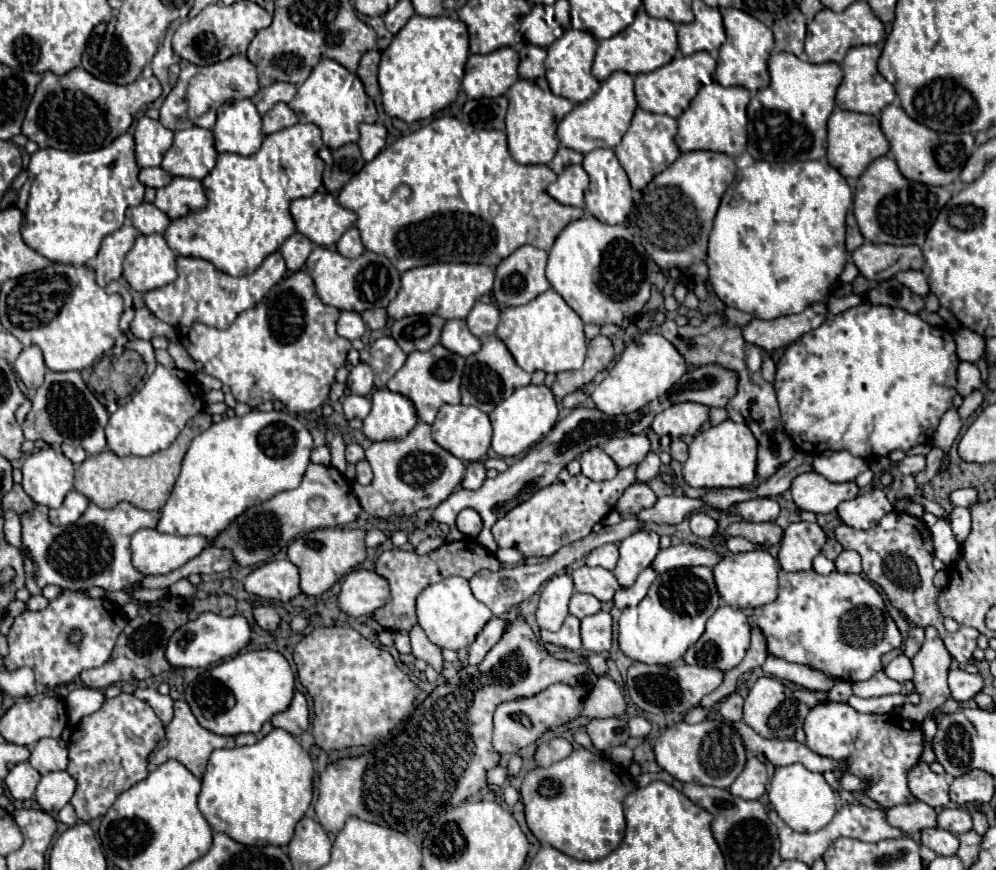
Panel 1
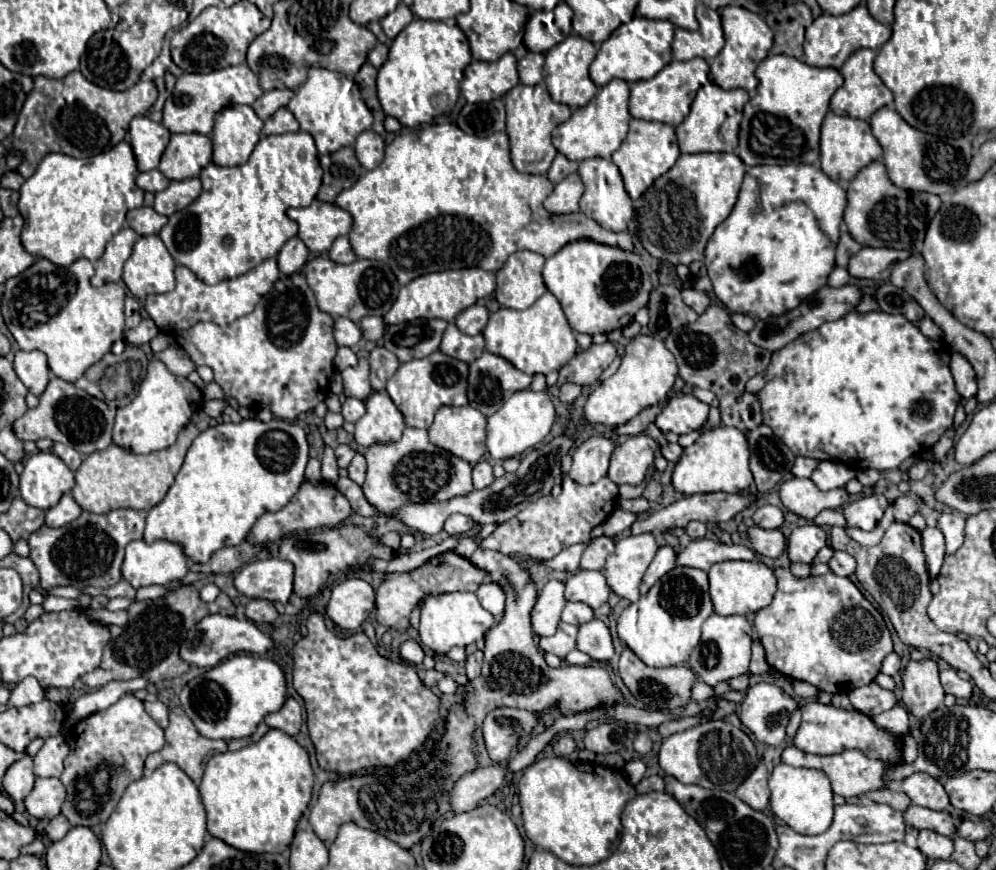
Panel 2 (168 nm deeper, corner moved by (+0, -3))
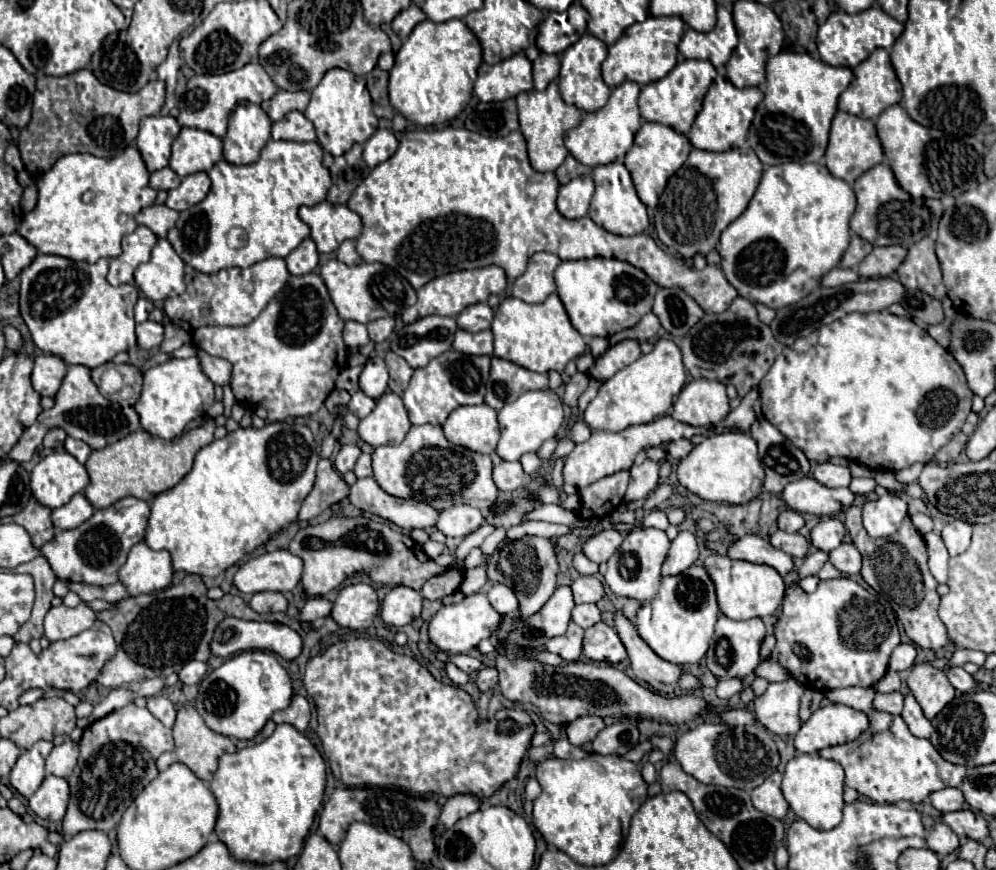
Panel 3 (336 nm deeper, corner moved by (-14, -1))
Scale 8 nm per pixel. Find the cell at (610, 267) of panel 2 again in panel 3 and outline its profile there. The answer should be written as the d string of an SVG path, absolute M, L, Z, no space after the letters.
M566 260L556 268L554 278L568 318L582 336L610 338L616 332L632 328L652 310L654 294L658 292L658 286L642 270L622 260Z

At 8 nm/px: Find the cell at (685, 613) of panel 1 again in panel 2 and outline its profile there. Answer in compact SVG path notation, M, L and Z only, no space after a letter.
M678 566L660 578L646 596L623 610L618 616L618 636L646 666L678 666L700 642L700 628L712 612L708 574Z

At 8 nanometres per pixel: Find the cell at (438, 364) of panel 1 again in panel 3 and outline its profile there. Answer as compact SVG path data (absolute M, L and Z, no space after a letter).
M448 350L434 358L428 366L416 368L414 376L402 394L402 400L413 425L444 424L448 414L464 404L482 404L490 374L490 356L466 356Z

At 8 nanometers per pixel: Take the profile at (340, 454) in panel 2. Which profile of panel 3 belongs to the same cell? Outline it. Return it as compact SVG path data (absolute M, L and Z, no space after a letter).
M342 446L340 452L338 452L336 458L334 458L334 468L336 468L340 474L344 474L344 472L348 472L348 470L354 470L354 464L356 464L356 460L358 460L360 454L362 454L362 452L360 452L358 446Z

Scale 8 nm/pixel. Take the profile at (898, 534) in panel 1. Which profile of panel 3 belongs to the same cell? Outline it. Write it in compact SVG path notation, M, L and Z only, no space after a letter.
M850 506L846 510L846 522L844 522L854 546L862 554L862 578L864 582L874 588L878 594L886 596L890 606L894 608L898 620L904 624L906 636L922 646L922 648L932 648L940 650L944 648L950 638L946 636L946 626L938 620L938 592L936 592L936 580L930 576L926 568L926 544L918 530L912 526L910 518L904 520L898 532L894 532L888 538L872 538L862 526L862 516L860 508Z

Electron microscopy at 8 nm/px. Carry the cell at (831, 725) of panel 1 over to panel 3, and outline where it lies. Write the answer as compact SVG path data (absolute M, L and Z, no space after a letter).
M824 704L794 736L794 746L802 754L816 754L822 748L856 740L866 730L866 714L844 704Z

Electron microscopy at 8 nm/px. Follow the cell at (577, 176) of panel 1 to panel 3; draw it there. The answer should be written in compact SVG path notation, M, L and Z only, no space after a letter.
M578 176L558 190L558 212L564 218L582 218L588 214L590 198L594 194L592 176Z

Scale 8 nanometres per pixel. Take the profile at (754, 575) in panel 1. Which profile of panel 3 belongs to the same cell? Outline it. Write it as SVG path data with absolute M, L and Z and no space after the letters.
M710 554L704 560L704 570L708 572L710 580L716 588L716 598L720 612L730 620L750 620L774 614L776 608L782 604L784 598L784 580L782 576L764 564L750 564L744 560L732 560L728 556Z

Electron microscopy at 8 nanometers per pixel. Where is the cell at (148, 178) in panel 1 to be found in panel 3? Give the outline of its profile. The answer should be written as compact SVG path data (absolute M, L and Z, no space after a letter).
M162 168L150 174L150 188L154 190L172 190L180 184L180 176L170 168Z

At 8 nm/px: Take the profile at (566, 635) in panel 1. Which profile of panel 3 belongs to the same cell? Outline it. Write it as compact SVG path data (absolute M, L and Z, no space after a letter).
M570 622L566 634L552 638L546 644L546 650L558 654L564 662L574 662L582 656L582 638L584 638L584 630L578 628L578 624Z

